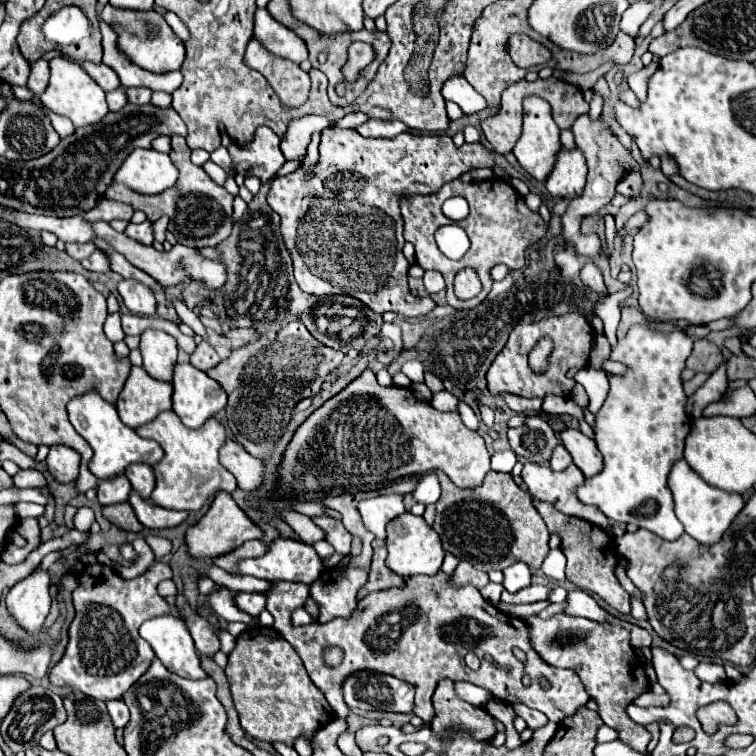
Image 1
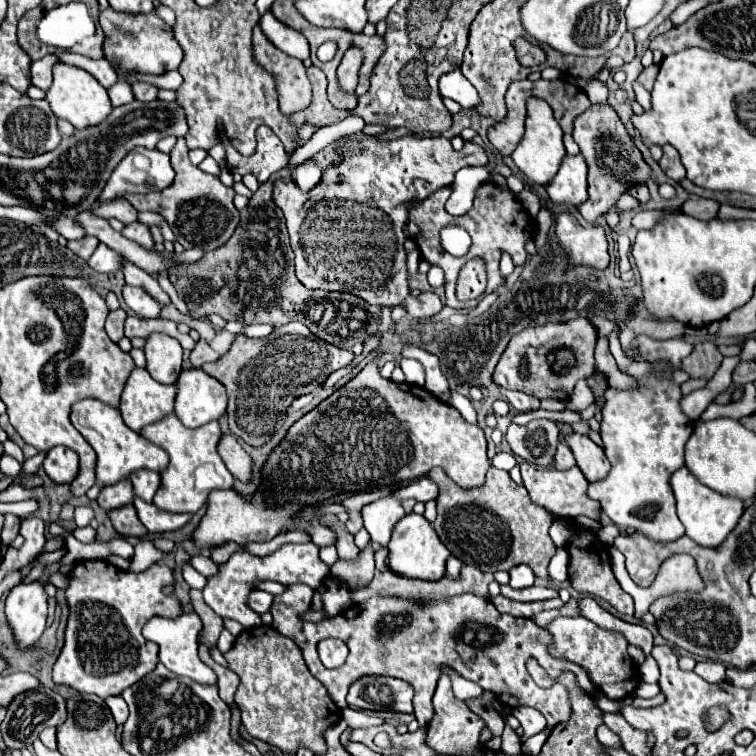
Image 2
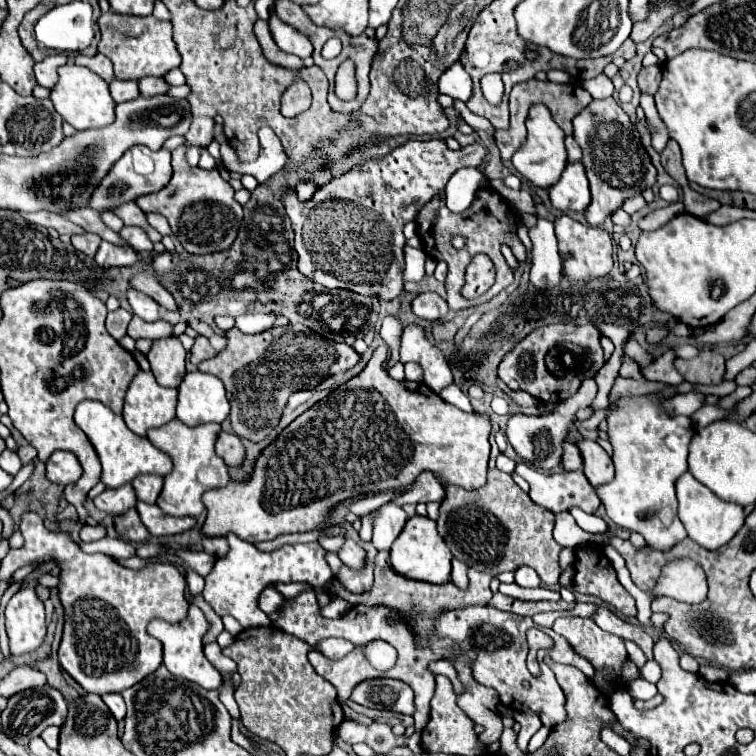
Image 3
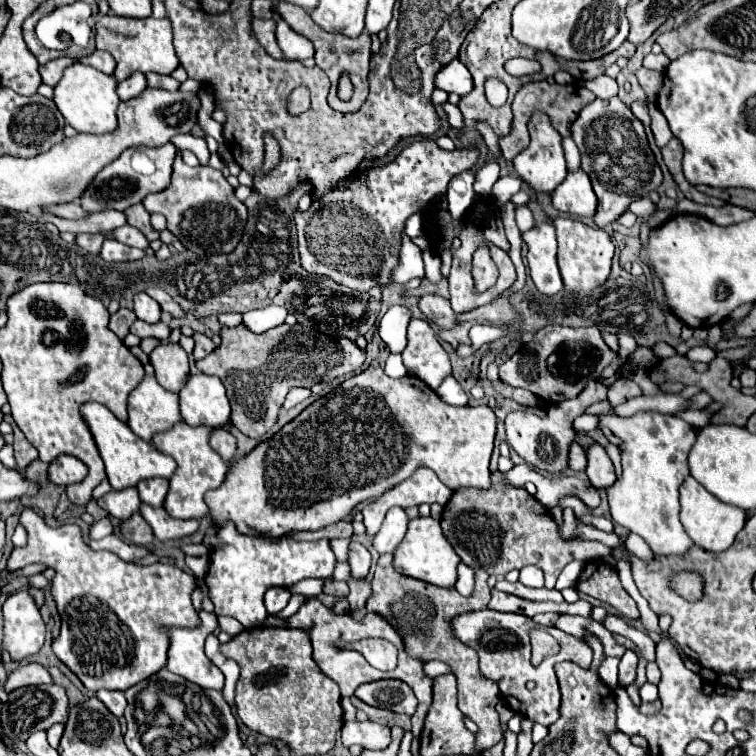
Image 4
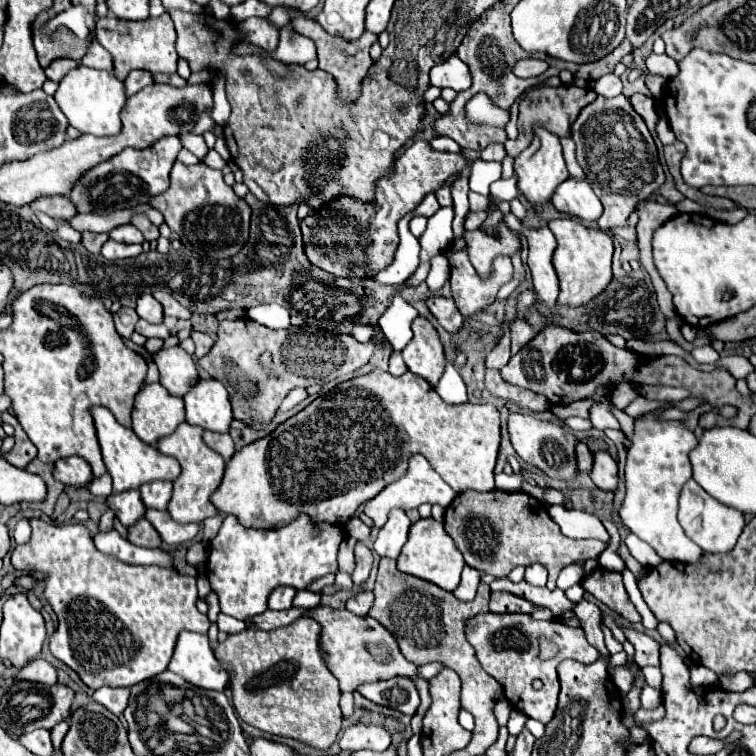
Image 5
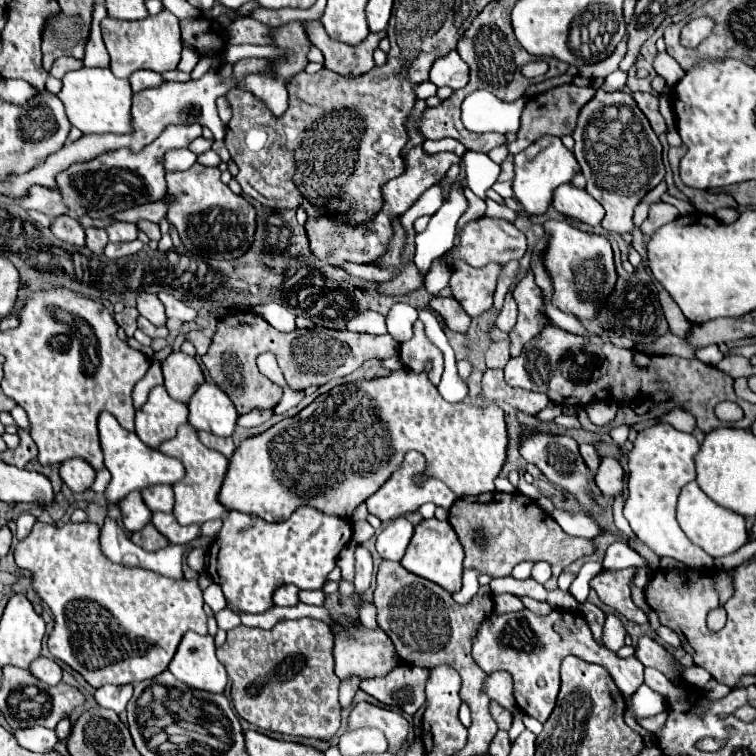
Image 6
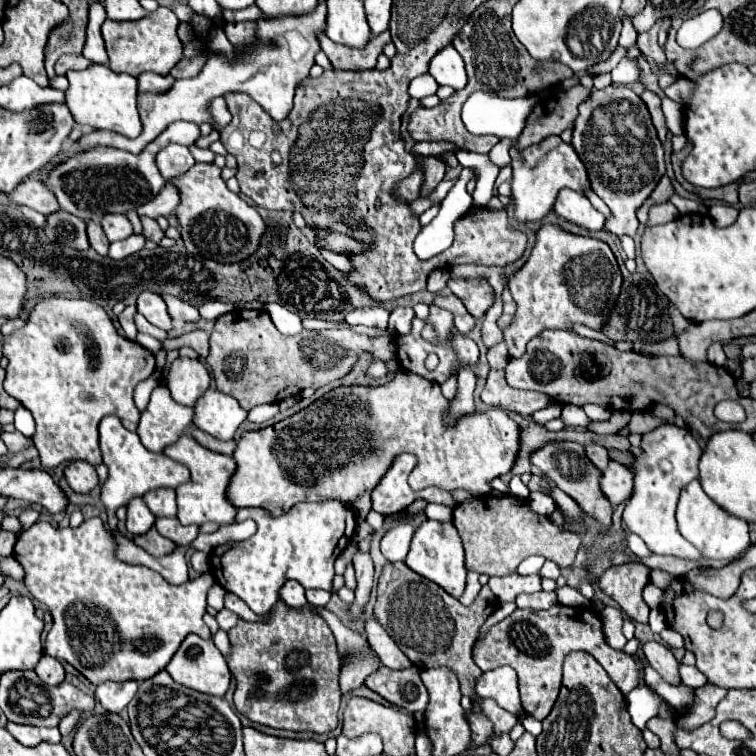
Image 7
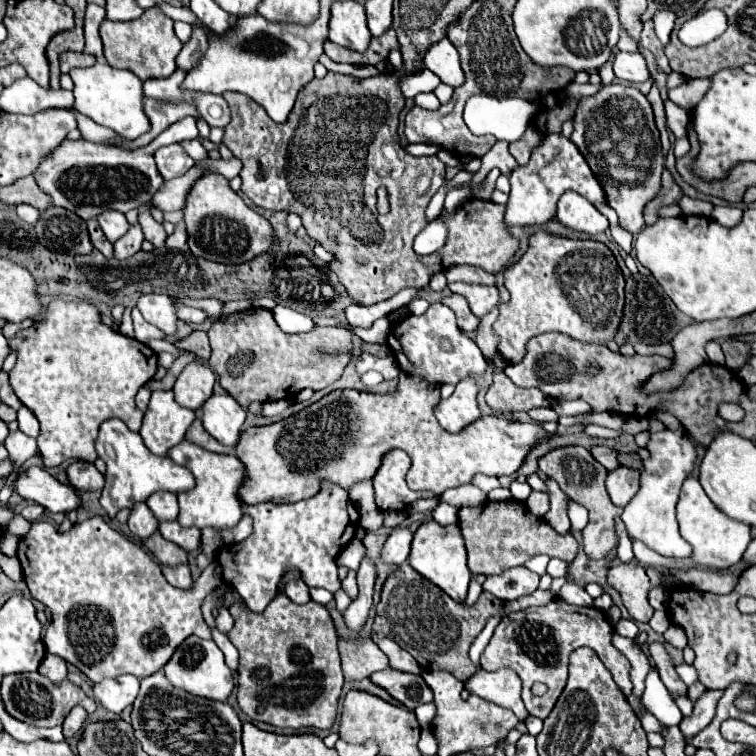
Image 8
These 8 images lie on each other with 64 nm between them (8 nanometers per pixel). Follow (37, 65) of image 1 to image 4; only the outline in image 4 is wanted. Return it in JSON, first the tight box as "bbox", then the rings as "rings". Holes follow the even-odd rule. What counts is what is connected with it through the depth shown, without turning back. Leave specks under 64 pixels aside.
{"bbox":[40,56,74,86],"rings":[[[62,56],[62,58],[56,58],[56,60],[50,60],[46,66],[40,66],[40,74],[42,74],[42,82],[44,84],[50,84],[50,86],[56,86],[64,74],[64,70],[68,66],[72,66],[74,60],[68,58],[68,56]]]}

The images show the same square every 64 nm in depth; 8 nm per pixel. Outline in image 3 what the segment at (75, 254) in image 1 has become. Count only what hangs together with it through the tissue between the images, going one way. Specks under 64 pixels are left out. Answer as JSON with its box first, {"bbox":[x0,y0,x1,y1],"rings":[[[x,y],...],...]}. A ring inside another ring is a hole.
{"bbox":[72,234,102,256],"rings":[[[76,234],[72,236],[72,244],[76,250],[88,254],[88,256],[94,256],[98,252],[98,246],[100,246],[102,238],[98,238],[98,234]]]}

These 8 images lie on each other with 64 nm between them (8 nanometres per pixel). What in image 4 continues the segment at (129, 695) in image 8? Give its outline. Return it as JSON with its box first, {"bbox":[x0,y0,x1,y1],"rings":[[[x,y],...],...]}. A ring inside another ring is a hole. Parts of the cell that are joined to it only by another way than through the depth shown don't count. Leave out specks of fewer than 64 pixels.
{"bbox":[96,690,126,716],"rings":[[[98,690],[96,698],[100,702],[104,702],[104,706],[114,714],[114,716],[122,716],[124,708],[126,708],[126,696],[120,690]]]}

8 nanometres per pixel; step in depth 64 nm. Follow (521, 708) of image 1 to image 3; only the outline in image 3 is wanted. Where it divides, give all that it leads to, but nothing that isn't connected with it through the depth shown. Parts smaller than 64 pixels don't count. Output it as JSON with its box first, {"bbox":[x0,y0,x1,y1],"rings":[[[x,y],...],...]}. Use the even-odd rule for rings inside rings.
{"bbox":[514,712,542,754],"rings":[[[514,712],[514,720],[522,726],[520,732],[518,732],[518,748],[526,754],[528,752],[528,742],[532,738],[532,734],[542,726],[542,722],[532,712]]]}

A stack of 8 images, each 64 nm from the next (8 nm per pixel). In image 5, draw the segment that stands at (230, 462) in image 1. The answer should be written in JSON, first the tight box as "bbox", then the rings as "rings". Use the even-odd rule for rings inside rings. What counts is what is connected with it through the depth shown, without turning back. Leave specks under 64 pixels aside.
{"bbox":[204,432,236,460],"rings":[[[204,432],[204,442],[208,448],[216,450],[218,454],[224,456],[224,460],[230,460],[232,454],[236,452],[234,450],[234,442],[230,438],[230,434],[214,434],[214,432]]]}

